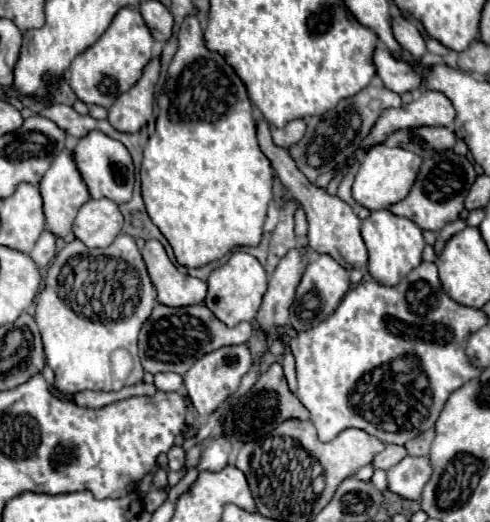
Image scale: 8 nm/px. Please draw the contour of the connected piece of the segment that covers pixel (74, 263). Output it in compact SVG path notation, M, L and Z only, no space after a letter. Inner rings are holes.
M119 234L115 242L103 250L101 248L91 250L81 240L75 238L63 250L59 250L47 270L45 288L39 292L37 308L35 308L35 322L43 338L47 366L51 366L55 372L57 388L61 392L75 394L83 390L109 392L109 390L121 390L125 386L139 384L143 380L143 366L137 354L137 336L155 304L157 304L155 288L149 280L141 252L131 236ZM119 350L125 350L129 354L131 368L127 368L127 374L123 374L125 370L121 370L115 364L115 354Z

